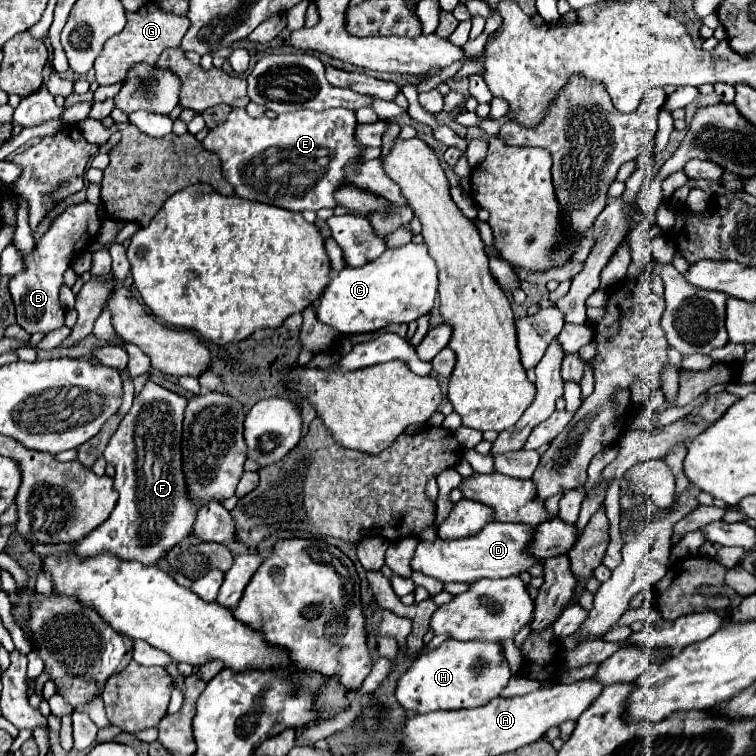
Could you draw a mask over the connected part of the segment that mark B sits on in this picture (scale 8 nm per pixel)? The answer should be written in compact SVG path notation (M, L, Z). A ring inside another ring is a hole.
M89 202L75 204L57 216L45 236L37 242L35 252L25 258L25 272L19 272L11 278L9 290L15 302L15 314L19 326L29 332L53 332L65 326L65 310L59 304L59 288L63 284L63 272L69 268L71 258L85 250L97 236L101 222L97 218L97 206Z

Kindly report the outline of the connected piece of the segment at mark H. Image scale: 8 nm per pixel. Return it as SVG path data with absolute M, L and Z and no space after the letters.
M445 640L439 648L425 650L419 658L415 658L409 670L399 678L395 696L405 710L419 714L433 710L475 708L497 698L509 678L511 670L501 644Z

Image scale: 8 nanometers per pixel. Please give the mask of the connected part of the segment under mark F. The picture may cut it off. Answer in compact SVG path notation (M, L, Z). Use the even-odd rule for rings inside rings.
M147 382L141 394L135 396L131 410L121 420L103 454L117 470L117 506L101 526L73 546L73 554L77 558L87 560L99 554L113 554L119 560L135 560L143 566L157 566L167 550L191 532L199 504L191 500L183 474L181 422L185 406L185 396L155 382Z

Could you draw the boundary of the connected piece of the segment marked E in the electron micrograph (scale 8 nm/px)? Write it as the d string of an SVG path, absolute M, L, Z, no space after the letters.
M233 108L227 116L227 122L209 130L203 146L221 156L223 174L235 186L237 196L245 200L273 204L293 212L317 212L319 208L337 206L333 192L339 188L339 184L347 182L347 178L343 176L343 164L359 160L359 146L353 138L355 124L355 112L349 108L329 108L323 112L289 112L279 114L275 120L267 116L251 118L243 108Z

